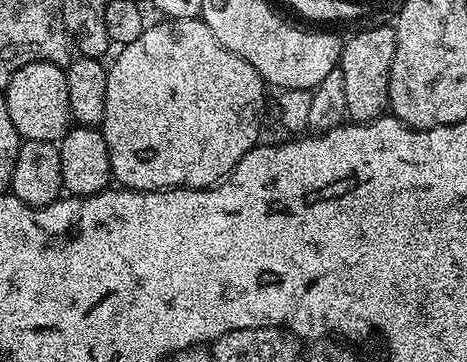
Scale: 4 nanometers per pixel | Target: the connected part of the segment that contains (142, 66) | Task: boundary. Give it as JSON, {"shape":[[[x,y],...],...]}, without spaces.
{"shape":[[[164,18],[161,24],[149,23],[134,42],[123,45],[116,57],[111,57],[112,64],[107,65],[108,77],[106,78],[106,114],[102,131],[106,138],[106,150],[110,150],[110,166],[112,167],[112,178],[117,185],[132,189],[133,192],[162,192],[165,188],[211,188],[220,183],[225,176],[229,176],[238,166],[238,162],[255,148],[260,136],[260,115],[264,112],[264,91],[266,85],[264,80],[238,54],[226,50],[218,38],[214,38],[214,30],[206,26],[203,18],[194,20],[174,20]]]}

